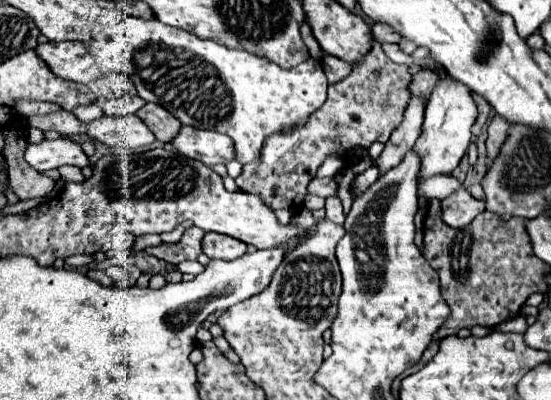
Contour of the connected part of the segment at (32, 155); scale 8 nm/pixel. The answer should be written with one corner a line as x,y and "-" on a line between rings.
54,139
42,141
38,145
28,145
24,151
24,159
30,167
44,173
48,169
58,169
62,165
76,165
80,169
90,166
88,157
84,155
82,147
70,139

